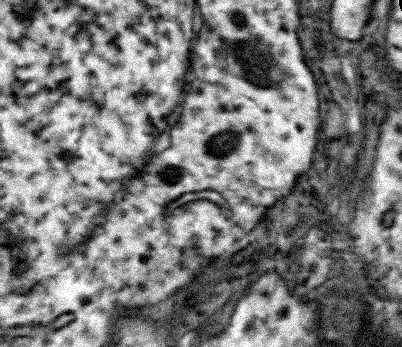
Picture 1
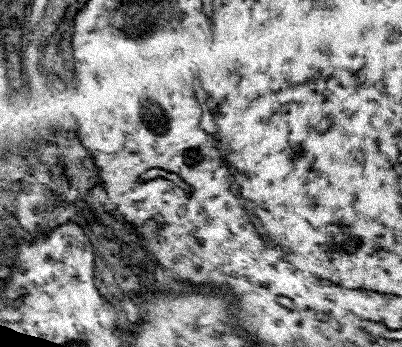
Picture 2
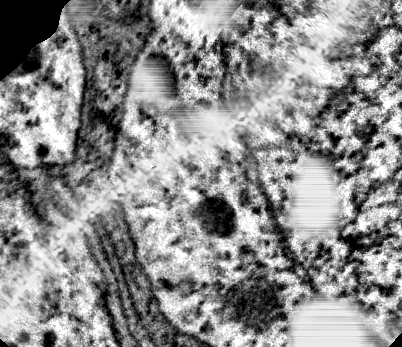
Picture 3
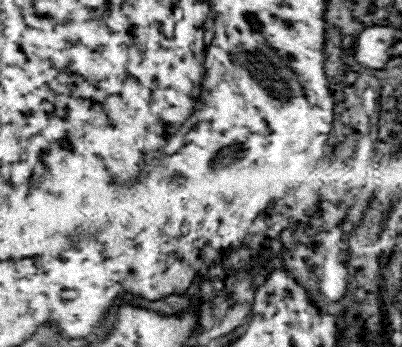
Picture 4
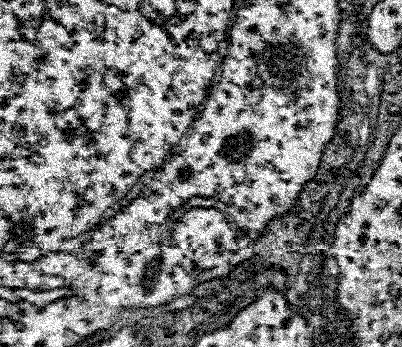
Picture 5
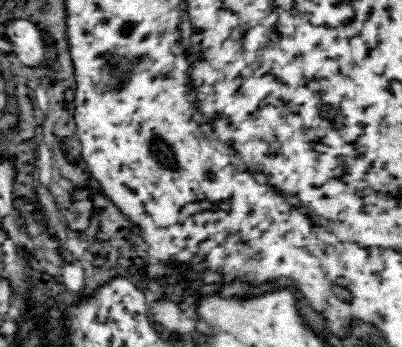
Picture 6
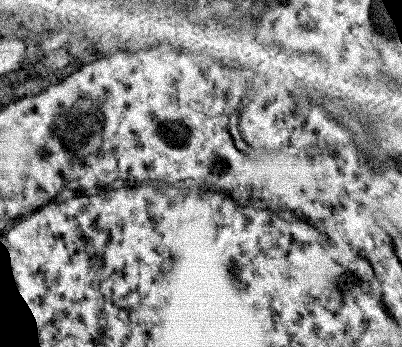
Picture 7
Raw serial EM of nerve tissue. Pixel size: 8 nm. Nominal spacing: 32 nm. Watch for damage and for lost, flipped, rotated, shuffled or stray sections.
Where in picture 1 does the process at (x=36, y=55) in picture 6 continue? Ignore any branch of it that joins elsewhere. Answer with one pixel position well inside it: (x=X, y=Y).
(x=351, y=8)

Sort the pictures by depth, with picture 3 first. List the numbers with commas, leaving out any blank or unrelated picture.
3, 5, 7, 1, 2, 4, 6

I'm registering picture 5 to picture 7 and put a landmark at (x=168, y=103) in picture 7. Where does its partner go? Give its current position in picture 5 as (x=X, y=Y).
(x=265, y=157)

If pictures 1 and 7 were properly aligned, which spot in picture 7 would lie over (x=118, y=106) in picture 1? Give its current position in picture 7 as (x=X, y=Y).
(x=170, y=240)

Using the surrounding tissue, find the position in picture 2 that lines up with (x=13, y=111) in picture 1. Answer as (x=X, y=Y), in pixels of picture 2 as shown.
(x=358, y=102)

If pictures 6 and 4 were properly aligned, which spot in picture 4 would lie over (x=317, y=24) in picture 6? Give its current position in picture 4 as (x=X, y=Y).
(x=77, y=19)

